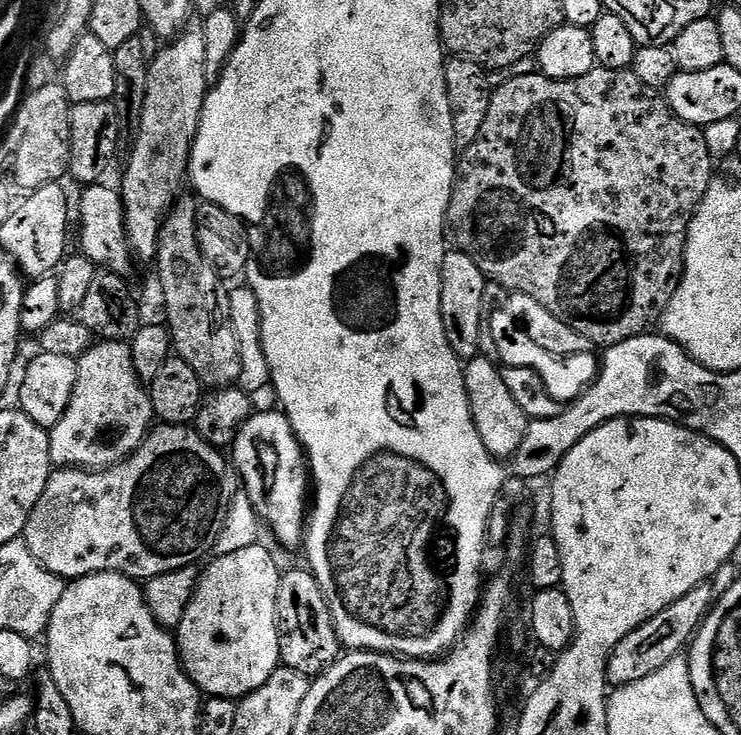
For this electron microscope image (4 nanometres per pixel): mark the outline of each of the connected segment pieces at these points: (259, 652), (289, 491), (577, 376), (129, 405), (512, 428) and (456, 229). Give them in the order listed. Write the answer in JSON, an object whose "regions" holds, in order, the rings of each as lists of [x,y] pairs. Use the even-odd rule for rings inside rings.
{"regions":[[[[259,542],[230,554],[217,555],[214,560],[216,561],[208,569],[205,567],[201,571],[200,580],[196,583],[196,590],[192,593],[192,600],[189,601],[186,606],[186,612],[182,614],[180,623],[174,629],[176,647],[180,653],[180,662],[184,665],[185,672],[196,683],[201,693],[207,694],[209,697],[226,696],[229,698],[243,698],[258,685],[264,683],[270,673],[276,671],[280,664],[280,641],[276,634],[276,590],[277,582],[280,580],[282,572],[274,564],[274,559],[269,556],[268,552]]],[[[253,411],[236,431],[230,449],[230,464],[239,483],[240,480],[244,483],[242,490],[249,496],[253,510],[265,525],[268,523],[267,531],[284,548],[299,549],[306,523],[306,505],[310,500],[310,473],[306,457],[283,411]]],[[[500,307],[486,316],[487,339],[495,343],[496,360],[507,368],[532,369],[543,382],[547,393],[557,398],[575,398],[588,388],[599,372],[599,359],[592,352],[576,352],[566,356],[556,356],[538,346],[506,308]]],[[[105,340],[93,343],[79,357],[78,378],[66,414],[50,429],[50,458],[56,466],[99,470],[119,464],[135,452],[154,424],[152,397],[138,378],[127,343]]],[[[477,354],[463,365],[462,371],[468,405],[472,411],[472,421],[478,430],[478,438],[482,438],[482,446],[486,446],[486,450],[491,456],[515,457],[529,435],[530,421],[528,415],[522,410],[522,406],[518,406],[518,402],[514,402],[497,361]]],[[[595,67],[573,80],[551,80],[539,74],[506,79],[505,84],[495,85],[486,118],[478,130],[478,138],[469,148],[463,149],[456,165],[456,180],[448,209],[444,215],[446,240],[455,251],[474,258],[478,270],[489,281],[501,284],[508,292],[530,294],[534,302],[542,302],[554,318],[562,318],[570,330],[578,330],[588,339],[589,345],[611,346],[626,342],[649,331],[648,323],[655,321],[668,305],[668,299],[684,270],[684,243],[688,240],[688,227],[700,200],[714,179],[714,157],[706,146],[703,127],[682,122],[673,114],[667,99],[638,82],[631,70],[619,72]]]]}

